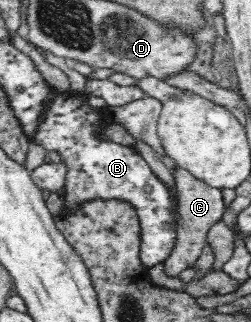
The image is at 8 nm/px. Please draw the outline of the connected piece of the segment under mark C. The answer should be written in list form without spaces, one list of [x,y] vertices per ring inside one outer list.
[[[174,164],[172,171],[175,180],[175,199],[177,201],[177,231],[176,244],[170,252],[170,256],[165,260],[166,274],[171,276],[179,276],[182,270],[186,270],[188,266],[192,266],[200,258],[202,249],[208,244],[206,237],[208,231],[214,224],[222,219],[224,214],[224,200],[220,189],[212,188],[190,172],[186,172],[184,168]]]

